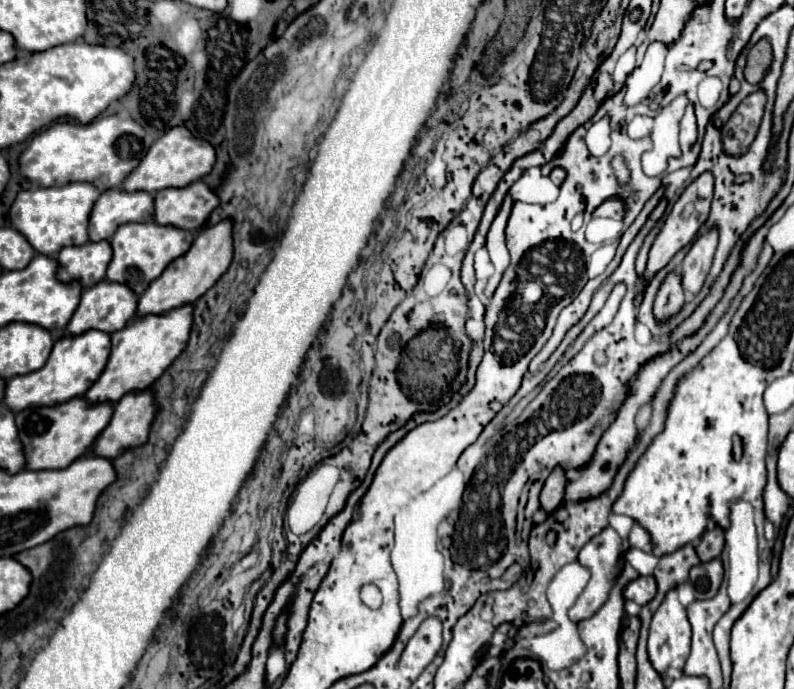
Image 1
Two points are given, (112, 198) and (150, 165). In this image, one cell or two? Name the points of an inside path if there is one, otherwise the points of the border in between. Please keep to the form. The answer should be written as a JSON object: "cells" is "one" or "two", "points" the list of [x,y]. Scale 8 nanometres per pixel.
{"cells":"two","points":[[121,187],[125,191],[131,193],[134,193],[135,191],[146,191],[147,193],[152,193],[153,195]]}

